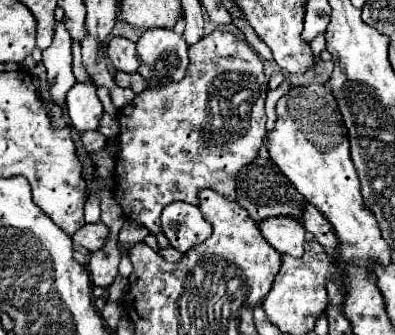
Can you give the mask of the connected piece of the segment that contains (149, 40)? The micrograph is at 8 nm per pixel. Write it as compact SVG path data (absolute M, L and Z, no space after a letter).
M145 30L137 40L137 52L141 58L139 74L149 80L151 88L181 80L189 64L187 48L183 36L173 30Z

